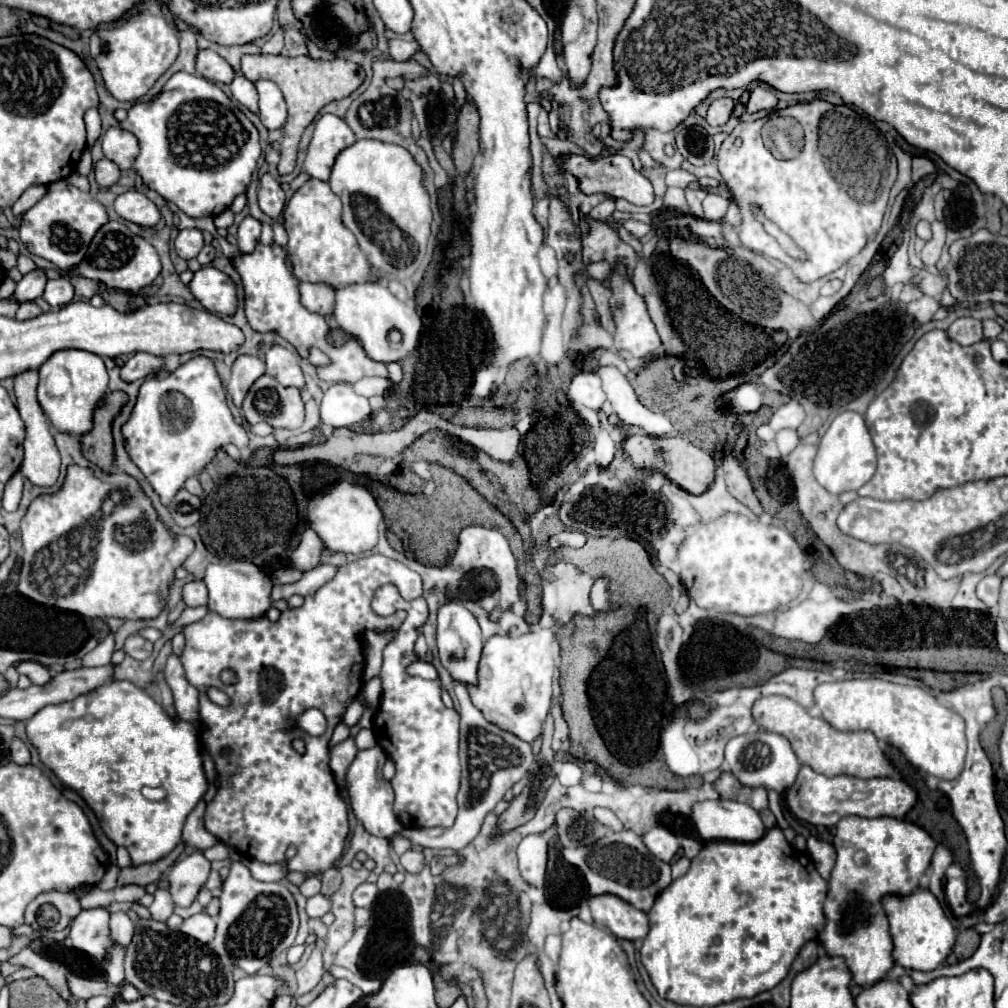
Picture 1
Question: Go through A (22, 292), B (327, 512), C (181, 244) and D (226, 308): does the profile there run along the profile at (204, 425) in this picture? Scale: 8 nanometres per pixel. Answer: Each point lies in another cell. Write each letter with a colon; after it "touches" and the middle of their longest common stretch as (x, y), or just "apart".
A: apart
B: apart
C: apart
D: apart

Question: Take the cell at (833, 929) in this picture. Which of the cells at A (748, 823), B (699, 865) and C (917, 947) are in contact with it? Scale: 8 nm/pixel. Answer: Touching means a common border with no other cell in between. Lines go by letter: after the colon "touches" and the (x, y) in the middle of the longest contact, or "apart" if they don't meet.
A: apart
B: touches (823, 911)
C: touches (888, 918)

